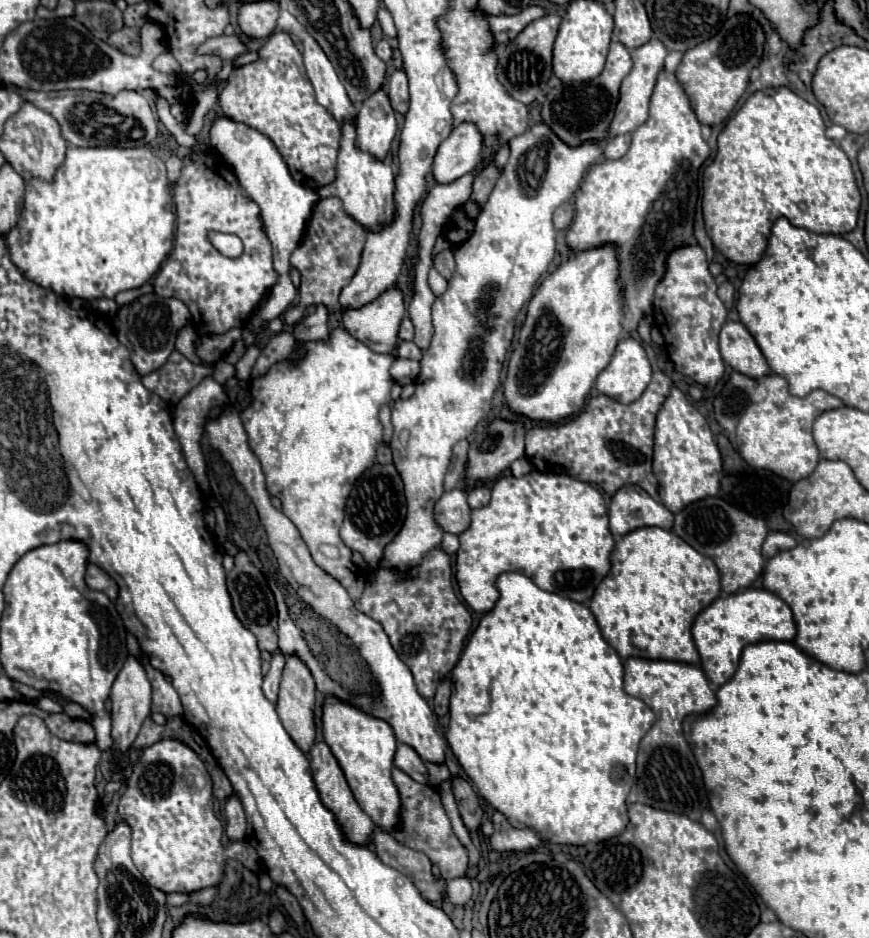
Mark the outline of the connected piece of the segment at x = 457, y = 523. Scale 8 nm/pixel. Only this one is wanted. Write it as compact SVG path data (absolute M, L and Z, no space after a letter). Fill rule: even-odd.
M462 490L446 492L434 508L436 524L450 534L462 534L470 526L470 506Z

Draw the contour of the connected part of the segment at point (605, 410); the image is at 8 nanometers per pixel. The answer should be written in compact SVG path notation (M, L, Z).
M654 372L648 388L644 394L632 402L632 404L620 404L608 396L596 396L588 402L586 410L566 422L566 424L556 424L556 426L538 426L532 428L526 434L526 458L532 462L532 466L540 472L552 472L552 474L568 474L572 478L578 478L582 482L598 484L608 496L614 496L622 486L626 484L636 484L644 488L652 498L658 498L658 480L652 474L652 450L654 450L654 424L656 424L656 414L662 408L664 398L668 396L672 388L672 380L664 372Z

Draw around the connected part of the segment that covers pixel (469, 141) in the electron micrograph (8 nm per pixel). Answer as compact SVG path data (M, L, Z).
M462 122L450 132L450 136L440 144L434 164L432 176L438 184L450 184L460 176L472 172L480 164L482 150L482 134L474 124Z

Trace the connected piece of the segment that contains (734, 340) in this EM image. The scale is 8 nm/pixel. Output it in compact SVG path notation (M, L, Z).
M726 322L722 326L720 354L728 366L732 366L736 372L744 376L762 378L770 374L764 354L760 352L756 340L742 322Z

